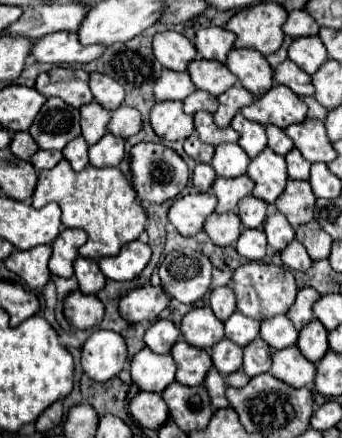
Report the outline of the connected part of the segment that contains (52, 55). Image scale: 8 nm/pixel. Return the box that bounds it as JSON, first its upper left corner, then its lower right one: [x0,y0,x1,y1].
[31,33,105,65]

